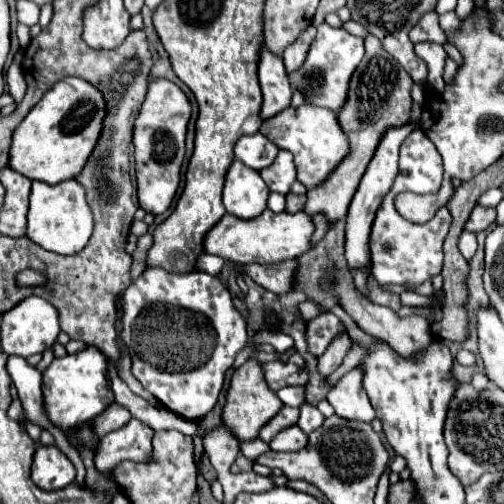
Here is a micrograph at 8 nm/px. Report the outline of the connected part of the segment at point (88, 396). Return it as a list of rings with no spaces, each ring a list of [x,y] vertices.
[[[89,345],[73,355],[53,359],[43,373],[43,395],[47,417],[59,429],[65,431],[79,423],[91,421],[113,403],[113,391],[107,379],[107,357],[97,347]]]

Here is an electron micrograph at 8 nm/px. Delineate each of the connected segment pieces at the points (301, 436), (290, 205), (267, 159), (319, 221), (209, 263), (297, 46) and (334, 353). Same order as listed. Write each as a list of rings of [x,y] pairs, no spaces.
[[[291,425],[273,437],[269,447],[277,452],[294,452],[305,447],[305,441],[307,441],[307,435],[297,425]]]
[[[289,193],[289,195],[287,195],[287,207],[285,207],[285,211],[289,211],[289,213],[297,213],[297,211],[303,209],[303,203],[305,203],[305,195]]]
[[[263,133],[243,135],[235,143],[235,157],[243,161],[247,167],[257,169],[257,171],[269,167],[275,161],[277,153],[279,149]]]
[[[315,215],[313,217],[313,223],[315,223],[315,233],[313,233],[313,241],[311,241],[311,247],[315,247],[327,233],[327,219],[323,215]]]
[[[201,253],[201,257],[197,257],[197,271],[205,271],[211,275],[219,275],[219,271],[223,269],[223,259],[209,255],[209,253]]]
[[[307,27],[303,33],[301,33],[301,39],[297,39],[297,43],[293,43],[293,47],[287,47],[285,49],[285,55],[283,55],[283,61],[285,61],[285,67],[287,67],[287,73],[293,73],[297,71],[305,59],[307,59],[307,51],[315,39],[315,27]]]
[[[345,333],[337,335],[337,337],[329,343],[327,351],[319,357],[319,365],[317,365],[319,373],[321,373],[321,375],[331,375],[331,373],[343,363],[343,357],[349,353],[349,349],[351,349],[351,339],[349,339],[349,335],[345,335]]]

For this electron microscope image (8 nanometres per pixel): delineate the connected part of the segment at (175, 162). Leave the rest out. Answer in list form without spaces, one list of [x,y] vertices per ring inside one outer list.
[[[153,79],[141,115],[135,121],[133,145],[135,145],[135,165],[137,165],[137,195],[139,205],[147,213],[165,213],[179,189],[181,163],[185,157],[185,135],[191,119],[191,103],[187,95],[169,79]]]

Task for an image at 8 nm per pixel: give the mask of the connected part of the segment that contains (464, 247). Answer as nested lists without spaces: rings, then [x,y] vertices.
[[[463,231],[461,243],[459,243],[459,251],[463,253],[465,259],[471,259],[475,255],[475,251],[477,251],[477,239],[475,239],[475,235],[471,231]]]

